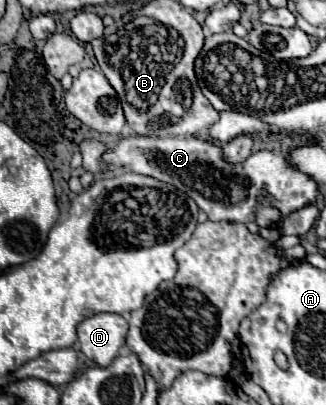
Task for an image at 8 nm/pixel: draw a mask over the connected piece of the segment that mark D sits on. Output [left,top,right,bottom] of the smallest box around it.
[77,313,127,367]

